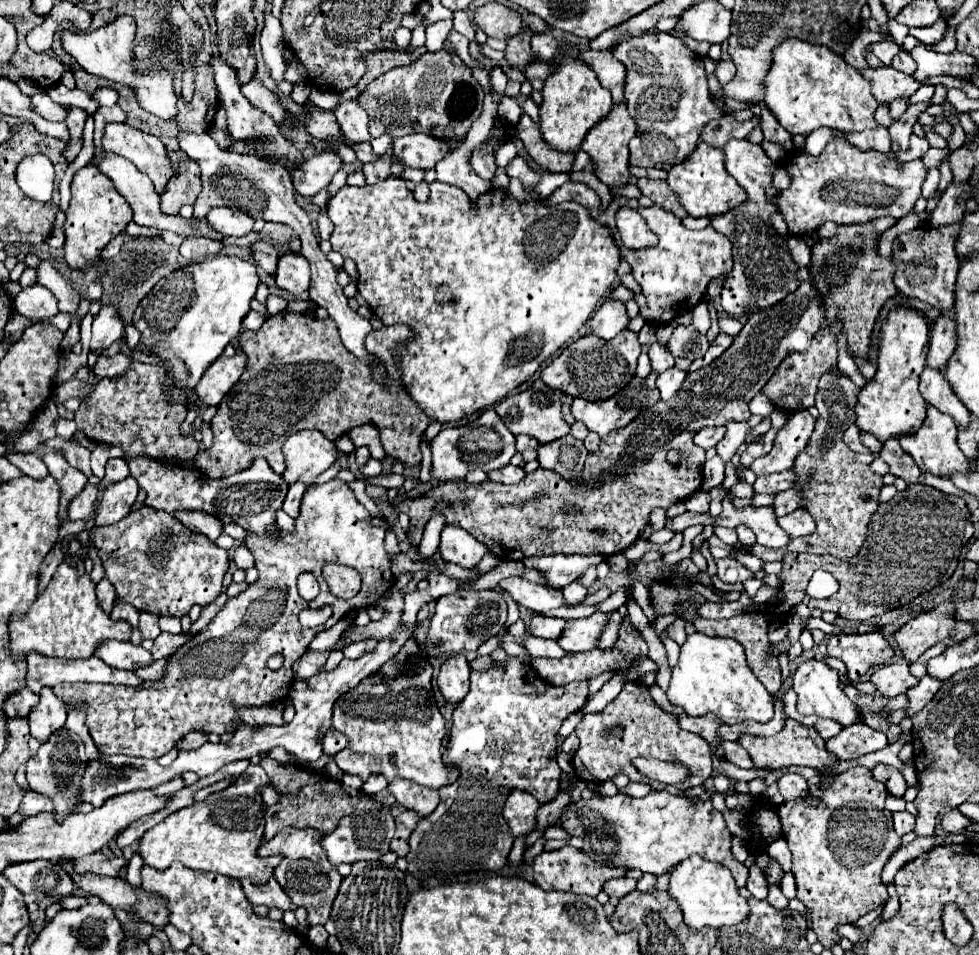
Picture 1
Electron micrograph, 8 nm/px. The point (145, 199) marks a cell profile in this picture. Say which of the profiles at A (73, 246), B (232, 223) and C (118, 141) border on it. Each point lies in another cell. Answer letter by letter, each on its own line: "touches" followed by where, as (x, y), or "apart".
A: touches (117, 190)
B: touches (212, 228)
C: touches (136, 167)

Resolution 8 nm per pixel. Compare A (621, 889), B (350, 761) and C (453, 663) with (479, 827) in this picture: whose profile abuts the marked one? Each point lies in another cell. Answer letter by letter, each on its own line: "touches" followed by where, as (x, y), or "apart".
A: apart
B: touches (448, 766)
C: touches (467, 692)

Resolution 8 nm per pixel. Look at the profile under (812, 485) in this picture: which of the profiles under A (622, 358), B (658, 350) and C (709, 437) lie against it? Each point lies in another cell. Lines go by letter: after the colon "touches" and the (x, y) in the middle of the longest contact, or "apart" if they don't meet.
A: apart
B: apart
C: apart

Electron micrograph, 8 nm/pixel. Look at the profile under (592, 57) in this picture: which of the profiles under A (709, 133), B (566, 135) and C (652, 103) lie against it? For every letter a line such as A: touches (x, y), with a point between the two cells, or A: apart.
A: apart
B: touches (597, 76)
C: touches (625, 72)

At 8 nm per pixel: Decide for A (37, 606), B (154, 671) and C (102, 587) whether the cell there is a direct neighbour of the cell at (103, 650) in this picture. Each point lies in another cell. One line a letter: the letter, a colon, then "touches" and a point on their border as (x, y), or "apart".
A: touches (108, 639)
B: touches (144, 666)
C: apart

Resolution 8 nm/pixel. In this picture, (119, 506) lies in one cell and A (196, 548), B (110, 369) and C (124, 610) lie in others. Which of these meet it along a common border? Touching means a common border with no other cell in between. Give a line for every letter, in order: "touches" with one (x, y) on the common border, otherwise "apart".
A: touches (114, 523)
B: apart
C: apart

